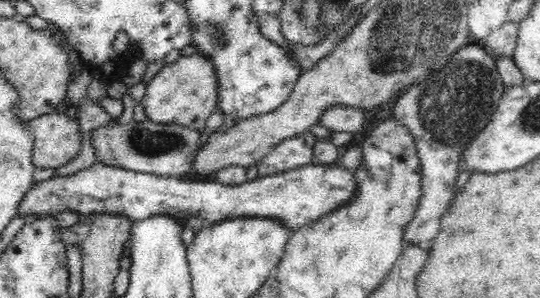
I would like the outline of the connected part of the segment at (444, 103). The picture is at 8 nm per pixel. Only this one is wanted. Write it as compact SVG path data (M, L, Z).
M472 42L455 50L444 68L432 73L424 82L410 85L396 97L392 108L394 118L405 125L413 137L417 153L421 158L421 179L423 179L419 208L403 235L405 244L417 245L426 251L431 248L431 242L435 234L439 232L441 217L449 212L449 208L453 208L453 202L459 194L455 188L460 174L461 156L471 144L471 139L475 138L484 126L487 126L495 114L505 89L502 76L495 65L495 56L490 54L482 44Z

